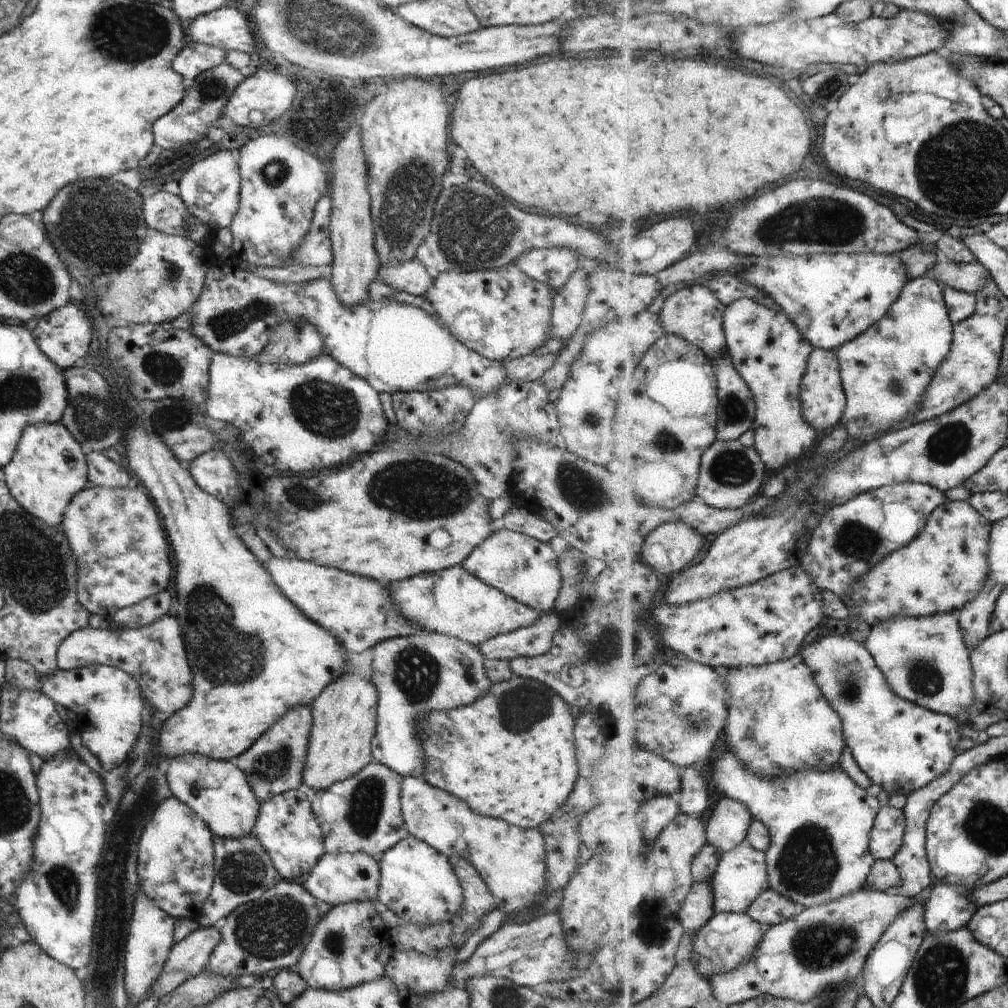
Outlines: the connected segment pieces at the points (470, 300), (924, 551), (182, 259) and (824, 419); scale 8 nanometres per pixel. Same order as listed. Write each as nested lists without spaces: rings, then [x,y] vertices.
[[[512,262],[500,268],[481,271],[456,272],[446,271],[434,274],[432,284],[423,294],[434,307],[436,317],[464,346],[476,351],[484,358],[500,361],[532,354],[549,338],[551,326],[551,308],[553,307],[553,289],[543,282],[534,280]]]
[[[970,500],[949,501],[938,507],[930,516],[926,530],[913,543],[896,551],[883,560],[879,566],[872,567],[855,588],[858,599],[855,610],[868,621],[872,628],[881,621],[898,617],[930,617],[948,613],[960,614],[968,603],[976,600],[983,592],[991,573],[989,552],[991,551],[991,532],[993,522],[988,520]]]
[[[152,229],[141,239],[137,253],[120,271],[109,273],[108,276],[98,276],[94,280],[93,288],[97,298],[97,309],[108,320],[108,326],[128,327],[130,325],[161,325],[162,322],[171,322],[180,314],[188,312],[198,300],[201,288],[204,288],[205,277],[211,262],[200,244],[196,244],[188,237],[162,234]]]
[[[816,347],[811,354],[811,363],[803,380],[803,409],[806,420],[820,432],[834,428],[843,422],[848,406],[847,392],[843,381],[839,353]]]

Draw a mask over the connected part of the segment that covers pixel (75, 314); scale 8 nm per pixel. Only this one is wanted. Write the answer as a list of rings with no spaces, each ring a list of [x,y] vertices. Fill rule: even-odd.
[[[70,301],[62,308],[37,320],[38,323],[31,330],[31,333],[44,356],[56,363],[60,369],[65,370],[82,363],[88,352],[90,352],[92,324],[88,318],[88,312],[84,310],[79,302]]]

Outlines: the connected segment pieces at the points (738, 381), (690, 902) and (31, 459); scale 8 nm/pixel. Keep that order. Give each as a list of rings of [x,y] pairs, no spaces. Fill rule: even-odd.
[[[730,353],[718,364],[712,363],[719,385],[719,440],[739,441],[753,429],[757,402],[753,390],[736,368]]]
[[[712,881],[696,882],[680,909],[678,918],[686,933],[698,933],[714,918],[715,892]]]
[[[60,423],[26,425],[12,460],[2,470],[16,502],[33,518],[50,526],[61,526],[72,497],[90,485],[86,454],[81,444]]]

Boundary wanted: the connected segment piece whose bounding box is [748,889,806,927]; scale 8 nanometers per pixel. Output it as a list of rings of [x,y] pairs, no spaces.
[[[770,889],[764,891],[764,894],[750,907],[748,914],[762,924],[774,927],[798,916],[805,909],[806,906],[790,900],[777,890]]]

